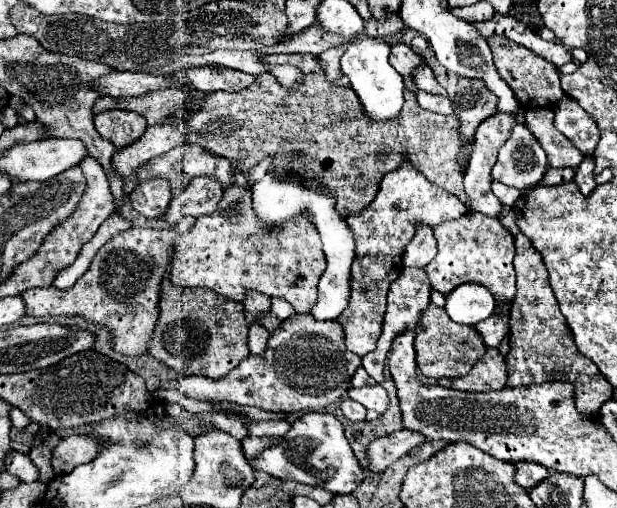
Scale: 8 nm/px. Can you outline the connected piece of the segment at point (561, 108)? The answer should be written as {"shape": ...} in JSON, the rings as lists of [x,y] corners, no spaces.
{"shape":[[[569,96],[553,104],[553,110],[555,110],[557,130],[565,134],[585,156],[587,154],[591,156],[599,140],[597,122]]]}

